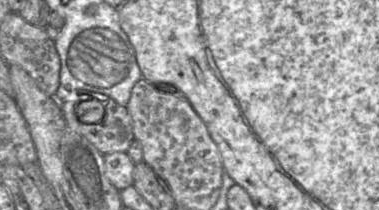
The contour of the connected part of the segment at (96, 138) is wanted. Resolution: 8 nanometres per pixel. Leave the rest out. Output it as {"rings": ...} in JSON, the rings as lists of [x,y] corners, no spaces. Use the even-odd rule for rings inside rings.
{"rings":[[[78,90],[67,99],[69,100],[60,103],[60,109],[68,127],[83,135],[103,155],[128,151],[135,138],[132,119],[126,106],[119,105],[105,94],[89,90]],[[92,98],[104,104],[104,116],[94,124],[80,123],[75,118],[75,104]]]}

